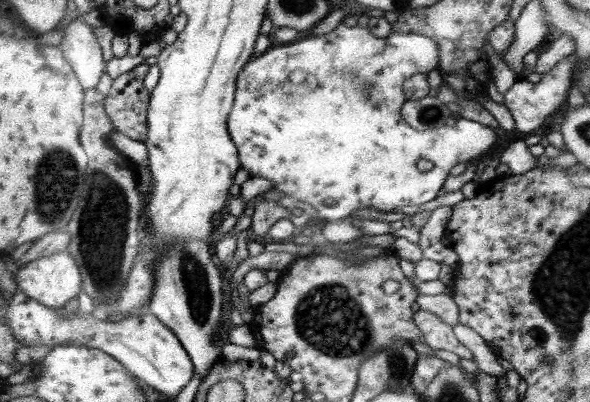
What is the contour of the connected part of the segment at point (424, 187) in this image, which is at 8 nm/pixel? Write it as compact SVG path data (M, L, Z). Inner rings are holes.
M340 23L333 31L324 35L306 38L300 42L289 44L276 44L270 46L261 54L255 55L250 59L238 73L235 86L235 99L232 110L228 115L227 129L230 138L236 145L239 156L240 166L248 170L250 176L260 176L267 178L274 183L273 188L283 192L285 196L290 196L295 200L308 202L318 213L319 220L324 222L343 221L350 217L354 210L361 208L375 208L376 211L385 213L391 210L415 210L420 204L426 204L438 196L442 189L444 180L449 172L461 162L476 161L482 154L488 152L496 142L498 134L493 128L484 126L475 120L458 118L455 126L440 126L433 130L416 130L412 128L401 115L401 108L405 98L402 85L407 78L416 73L429 73L439 65L439 48L435 40L420 33L398 33L392 32L386 38L374 36L367 28L355 26L346 26ZM418 160L430 160L434 167L426 172L421 172L416 167Z

